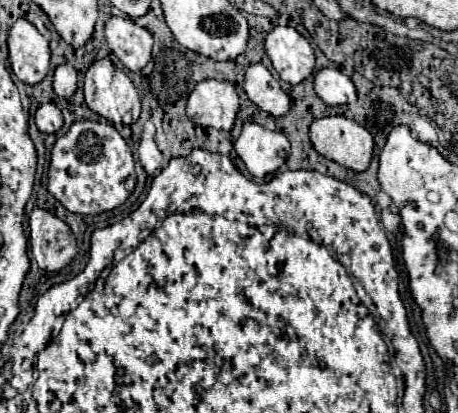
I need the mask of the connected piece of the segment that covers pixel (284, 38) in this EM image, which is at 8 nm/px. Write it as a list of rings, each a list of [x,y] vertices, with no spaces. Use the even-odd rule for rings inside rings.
[[[275,26],[265,38],[265,52],[283,82],[299,84],[313,74],[313,48],[295,28]]]

